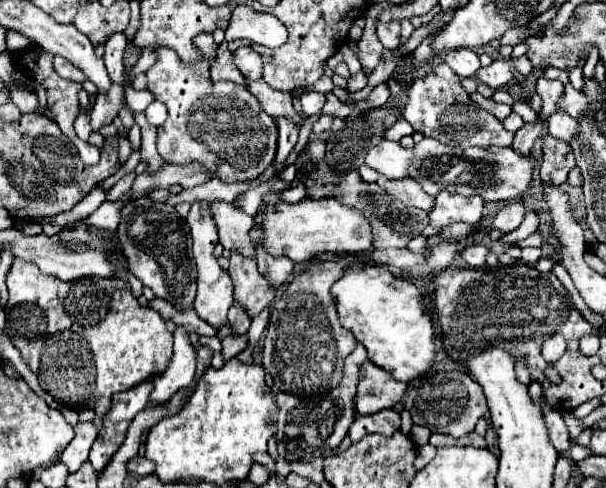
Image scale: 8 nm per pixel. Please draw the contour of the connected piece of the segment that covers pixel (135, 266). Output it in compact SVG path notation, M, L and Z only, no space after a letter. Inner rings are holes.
M140 197L122 209L122 221L118 225L118 237L124 255L130 263L130 271L148 285L156 297L192 307L196 295L196 265L190 253L190 231L186 221L172 211L170 205L152 203L148 197Z

